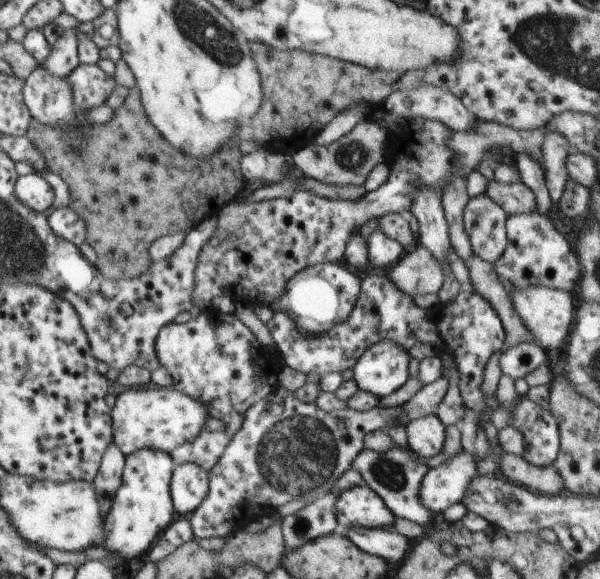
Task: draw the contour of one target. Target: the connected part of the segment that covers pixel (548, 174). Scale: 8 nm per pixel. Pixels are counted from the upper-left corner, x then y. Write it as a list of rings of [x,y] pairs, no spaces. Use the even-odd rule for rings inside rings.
[[[546,133],[541,149],[546,186],[552,200],[558,202],[569,180],[567,158],[572,146],[561,134]]]

